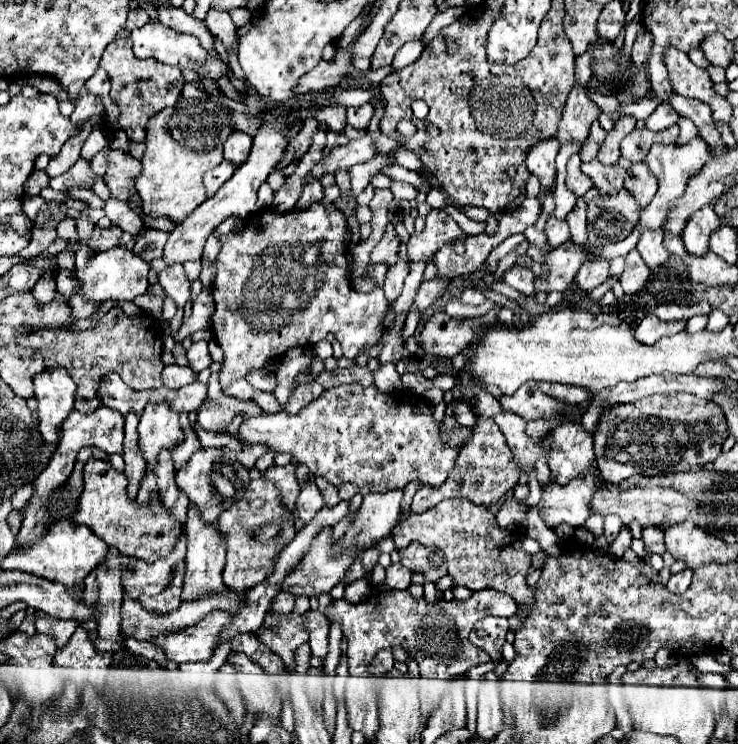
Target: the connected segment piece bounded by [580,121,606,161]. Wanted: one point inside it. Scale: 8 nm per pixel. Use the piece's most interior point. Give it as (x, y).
(597, 134)

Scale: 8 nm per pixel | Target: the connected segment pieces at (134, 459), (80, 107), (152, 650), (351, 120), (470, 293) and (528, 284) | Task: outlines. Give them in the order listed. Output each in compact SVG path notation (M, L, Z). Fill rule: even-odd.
M130 411L126 413L126 427L124 427L124 475L128 477L128 495L130 499L136 497L138 487L140 487L140 477L146 471L146 461L142 457L142 449L138 443L138 421L140 417Z
M82 93L80 103L76 103L76 109L72 113L72 123L82 123L92 115L102 115L104 113L104 105L100 101L100 97L90 95L90 93Z
M126 639L126 647L128 647L132 653L136 653L136 655L142 655L142 657L146 657L146 659L152 659L152 661L160 663L162 667L178 667L176 663L172 663L172 661L166 659L162 647L158 647L158 643L154 643L154 641L142 643L142 641L136 641L136 639Z
M364 103L360 107L348 107L346 109L348 115L346 115L346 123L356 127L356 129L366 129L372 115L374 115L374 107L370 103Z
M472 287L464 289L462 295L460 295L460 299L462 299L462 303L466 303L466 305L482 305L482 303L486 303L486 295L484 295L484 291L480 291L480 289L472 289Z
M512 265L508 271L504 271L502 279L518 289L522 295L534 295L534 287L532 287L532 281L534 281L534 273L530 271L530 267L520 267L520 265Z

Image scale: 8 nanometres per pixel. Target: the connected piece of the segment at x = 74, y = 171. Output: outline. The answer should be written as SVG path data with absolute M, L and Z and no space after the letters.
M78 159L64 175L50 179L50 187L54 191L68 191L72 187L90 189L96 183L96 179L98 179L98 175L94 175L94 171L90 169L90 161Z

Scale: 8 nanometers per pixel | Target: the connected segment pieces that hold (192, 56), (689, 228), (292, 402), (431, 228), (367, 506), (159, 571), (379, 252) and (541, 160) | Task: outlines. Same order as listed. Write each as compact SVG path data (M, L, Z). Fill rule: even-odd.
M150 19L144 27L136 27L132 33L130 33L130 39L132 39L132 49L134 49L134 55L136 57L154 57L162 63L168 63L168 65L178 65L180 69L192 69L192 71L204 71L208 73L210 79L218 81L220 75L228 73L226 65L222 63L220 57L214 57L212 53L208 53L206 49L200 47L198 39L194 35L184 35L184 33L176 33L174 29L170 27L164 27L160 21L154 21ZM200 67L206 67L206 69L200 69Z
M708 203L702 209L698 209L686 221L686 227L682 231L682 241L686 245L686 251L690 255L702 255L704 251L710 251L710 247L708 247L708 235L718 225L720 225L720 219L714 213L714 203Z
M310 381L310 383L306 383L306 385L298 385L298 387L292 391L288 403L284 405L284 411L288 411L288 413L298 413L302 407L306 407L306 405L312 403L314 399L318 399L318 395L322 395L322 391L324 391L324 387L322 387L320 383L316 383L316 381Z
M432 209L426 217L426 227L422 233L414 233L408 241L408 257L410 261L432 259L440 247L446 243L456 243L456 251L462 253L462 229L438 209Z
M392 489L384 493L364 495L360 505L360 515L348 533L338 541L338 551L342 547L370 547L372 543L384 539L390 529L398 523L400 501L404 489Z
M182 535L178 539L178 543L174 545L174 551L170 553L168 559L162 561L154 561L154 563L144 563L126 555L120 555L120 563L122 569L126 573L122 573L122 587L124 591L136 599L142 593L144 595L156 595L158 591L162 591L162 587L166 587L166 583L170 583L170 571L174 571L174 563L184 561L186 555L186 537Z
M390 223L386 229L386 235L382 237L382 241L374 247L372 255L370 255L370 263L366 267L366 273L374 271L374 265L384 263L386 267L392 267L398 261L398 247L400 247L400 239L394 233L394 225Z
M552 137L552 139L538 141L534 147L530 147L530 151L526 155L526 167L530 169L532 175L536 175L540 179L540 185L544 189L554 187L554 179L556 179L554 159L556 159L558 149L560 149L560 141L556 137Z

